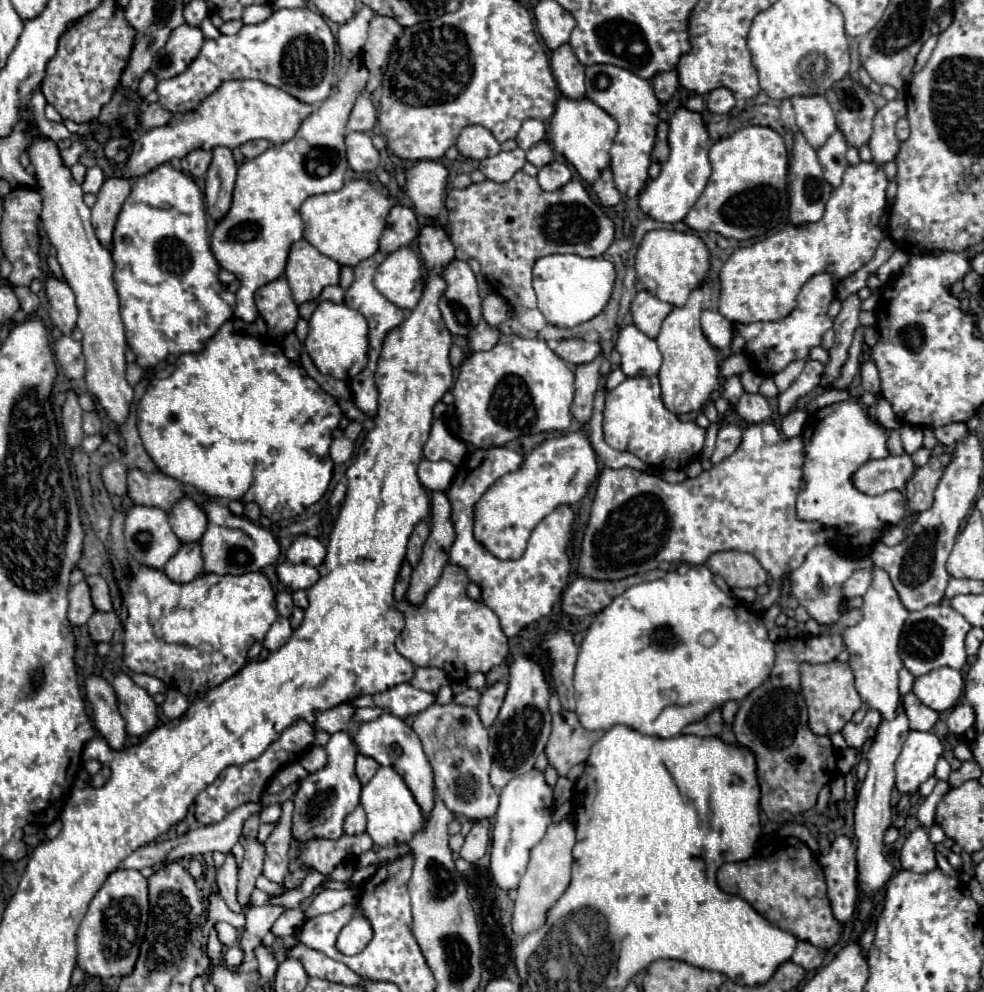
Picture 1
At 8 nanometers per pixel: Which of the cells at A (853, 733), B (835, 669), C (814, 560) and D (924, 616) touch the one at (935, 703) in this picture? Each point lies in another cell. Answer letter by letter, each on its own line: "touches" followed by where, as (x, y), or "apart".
A: apart
B: apart
C: apart
D: touches (939, 667)

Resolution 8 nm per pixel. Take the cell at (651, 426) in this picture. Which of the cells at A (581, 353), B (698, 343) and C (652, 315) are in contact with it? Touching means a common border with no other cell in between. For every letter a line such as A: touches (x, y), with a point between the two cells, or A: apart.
A: apart
B: touches (662, 398)
C: apart

